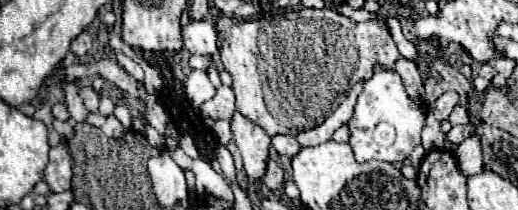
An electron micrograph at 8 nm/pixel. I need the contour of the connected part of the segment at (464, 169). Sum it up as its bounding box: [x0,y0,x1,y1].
[454,134,484,176]

